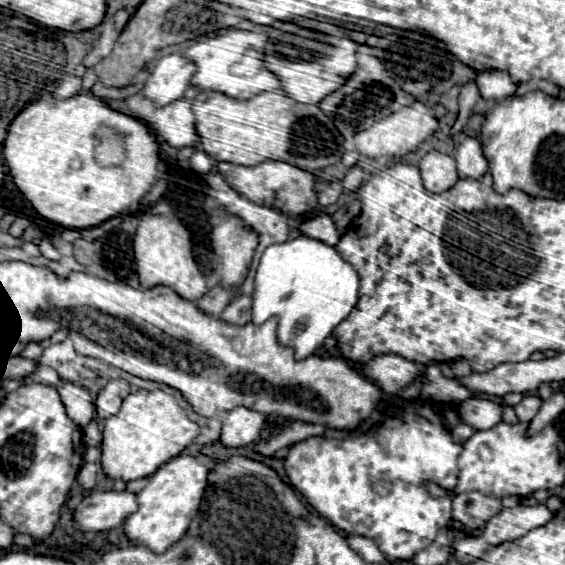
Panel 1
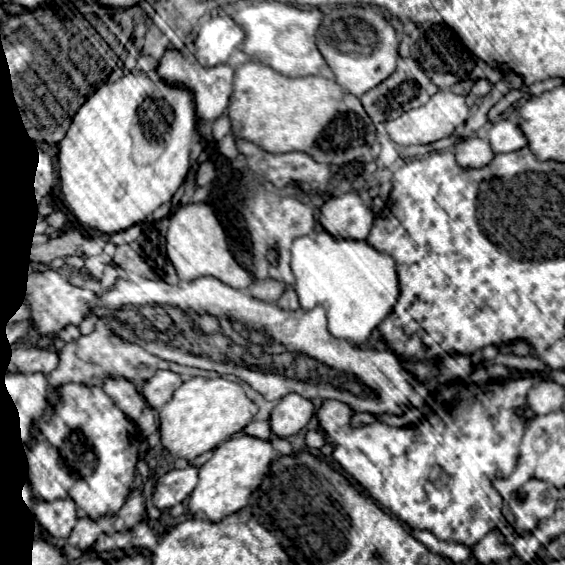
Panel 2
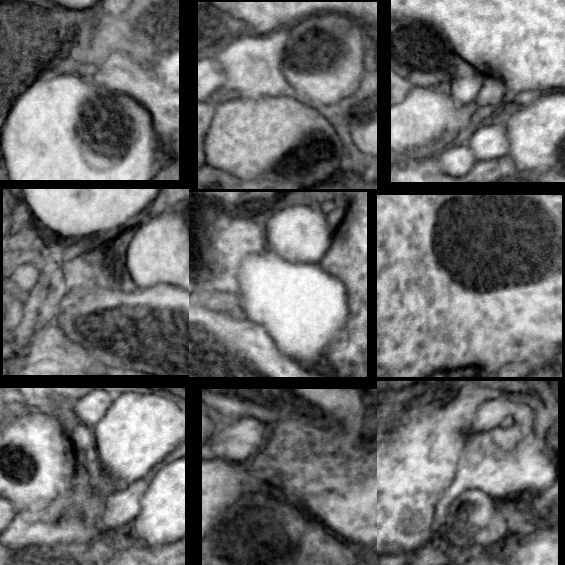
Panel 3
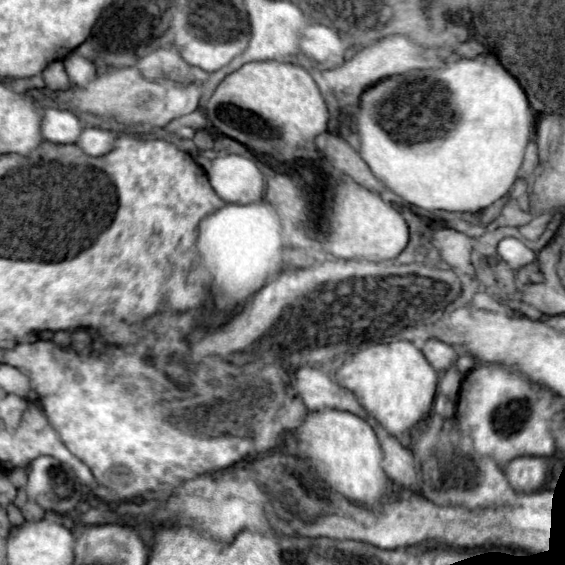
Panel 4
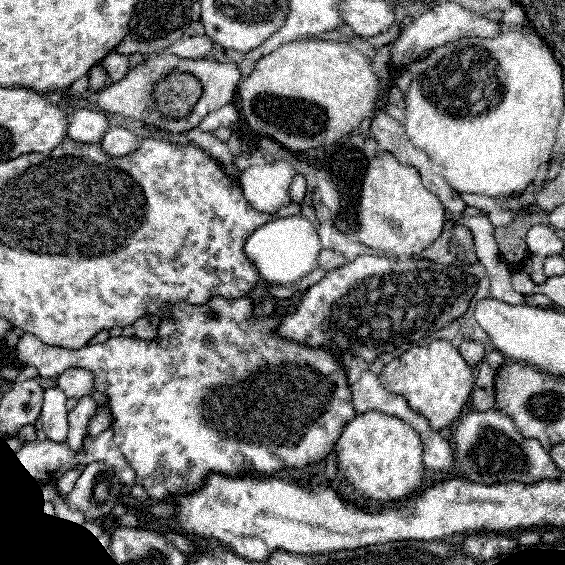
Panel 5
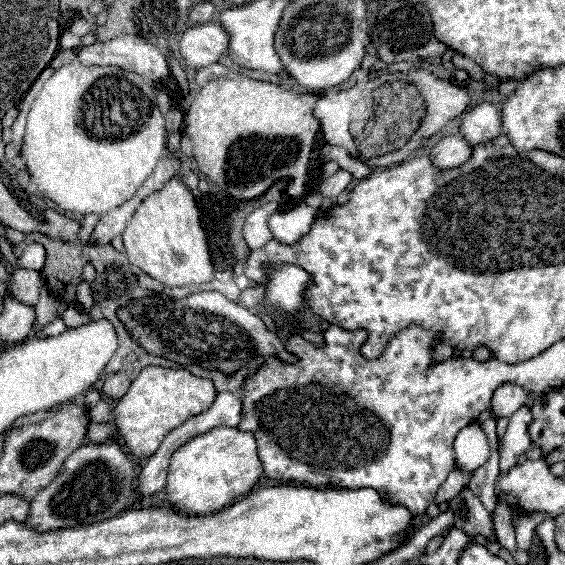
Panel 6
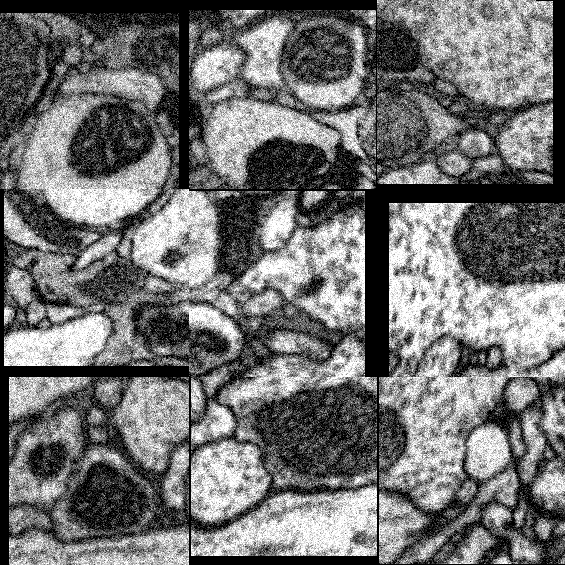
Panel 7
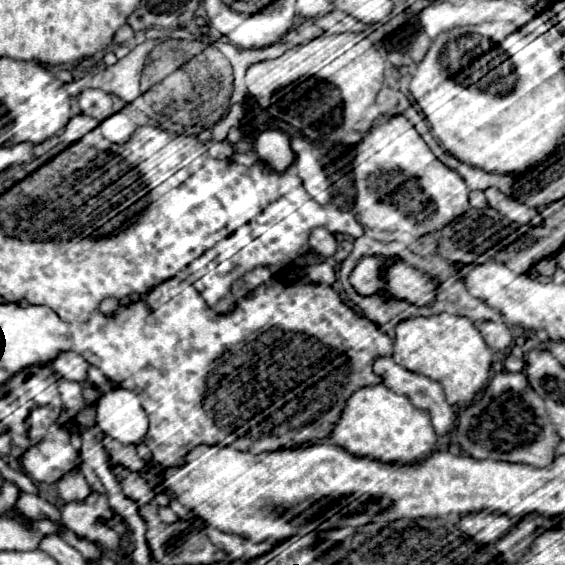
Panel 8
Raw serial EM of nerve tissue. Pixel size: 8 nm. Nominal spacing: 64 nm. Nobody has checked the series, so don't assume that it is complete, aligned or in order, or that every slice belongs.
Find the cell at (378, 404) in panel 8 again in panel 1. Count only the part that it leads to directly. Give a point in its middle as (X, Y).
(167, 503)

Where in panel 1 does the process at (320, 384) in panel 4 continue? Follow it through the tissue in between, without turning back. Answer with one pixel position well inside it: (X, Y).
(240, 428)

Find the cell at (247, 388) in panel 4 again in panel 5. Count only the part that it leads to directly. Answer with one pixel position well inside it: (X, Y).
(212, 389)

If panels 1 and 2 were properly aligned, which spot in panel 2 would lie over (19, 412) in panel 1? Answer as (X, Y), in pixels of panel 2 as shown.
(64, 409)

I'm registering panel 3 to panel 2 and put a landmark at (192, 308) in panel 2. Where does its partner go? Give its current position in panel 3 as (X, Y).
(139, 313)

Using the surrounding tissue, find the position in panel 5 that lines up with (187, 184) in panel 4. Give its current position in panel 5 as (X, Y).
(221, 199)

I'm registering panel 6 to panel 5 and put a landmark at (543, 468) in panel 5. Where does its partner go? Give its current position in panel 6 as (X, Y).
(32, 520)

